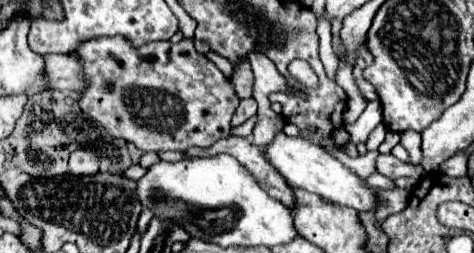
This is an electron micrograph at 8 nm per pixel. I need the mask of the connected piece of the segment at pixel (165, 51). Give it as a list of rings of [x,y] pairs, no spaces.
[[[105,37],[105,39],[91,39],[87,43],[83,43],[75,53],[75,57],[83,59],[83,69],[85,69],[85,75],[89,79],[89,87],[83,91],[81,95],[81,109],[91,115],[101,127],[107,129],[109,135],[113,137],[119,137],[119,139],[125,139],[129,143],[133,143],[137,149],[141,151],[187,151],[189,147],[211,147],[215,141],[227,137],[231,133],[231,117],[239,105],[239,99],[235,95],[235,89],[231,85],[229,79],[225,79],[225,75],[201,53],[195,51],[193,47],[193,41],[189,39],[183,39],[179,43],[171,43],[171,41],[159,41],[159,43],[151,43],[151,45],[143,45],[139,49],[131,47],[123,37]]]

